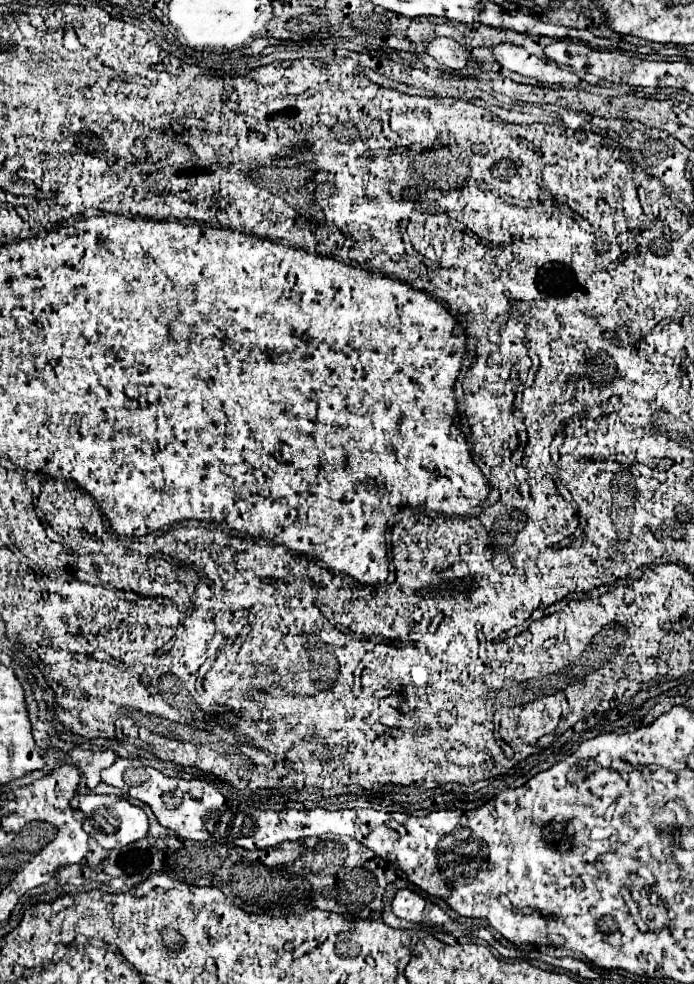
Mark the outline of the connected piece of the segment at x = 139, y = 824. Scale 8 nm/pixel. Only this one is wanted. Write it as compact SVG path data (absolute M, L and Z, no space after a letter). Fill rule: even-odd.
M76 794L72 798L72 806L82 810L86 820L84 820L84 830L98 840L98 844L106 850L112 848L122 848L130 842L136 842L140 838L144 838L148 834L148 816L144 812L144 808L130 804L126 798L114 796L114 794Z

